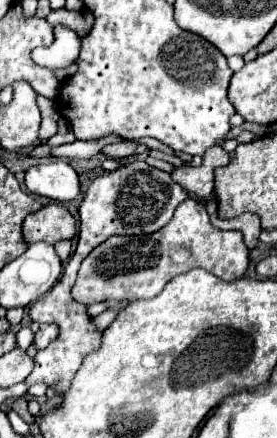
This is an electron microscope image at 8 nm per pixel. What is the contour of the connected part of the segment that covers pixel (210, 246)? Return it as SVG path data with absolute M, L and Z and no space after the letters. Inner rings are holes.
M186 198L162 230L150 236L112 236L92 250L78 270L72 298L86 306L106 300L134 302L140 298L154 298L174 276L192 268L204 268L226 282L238 280L248 270L248 248L244 246L242 232L222 232L214 228L206 206L194 198ZM174 254L178 262L174 262Z

